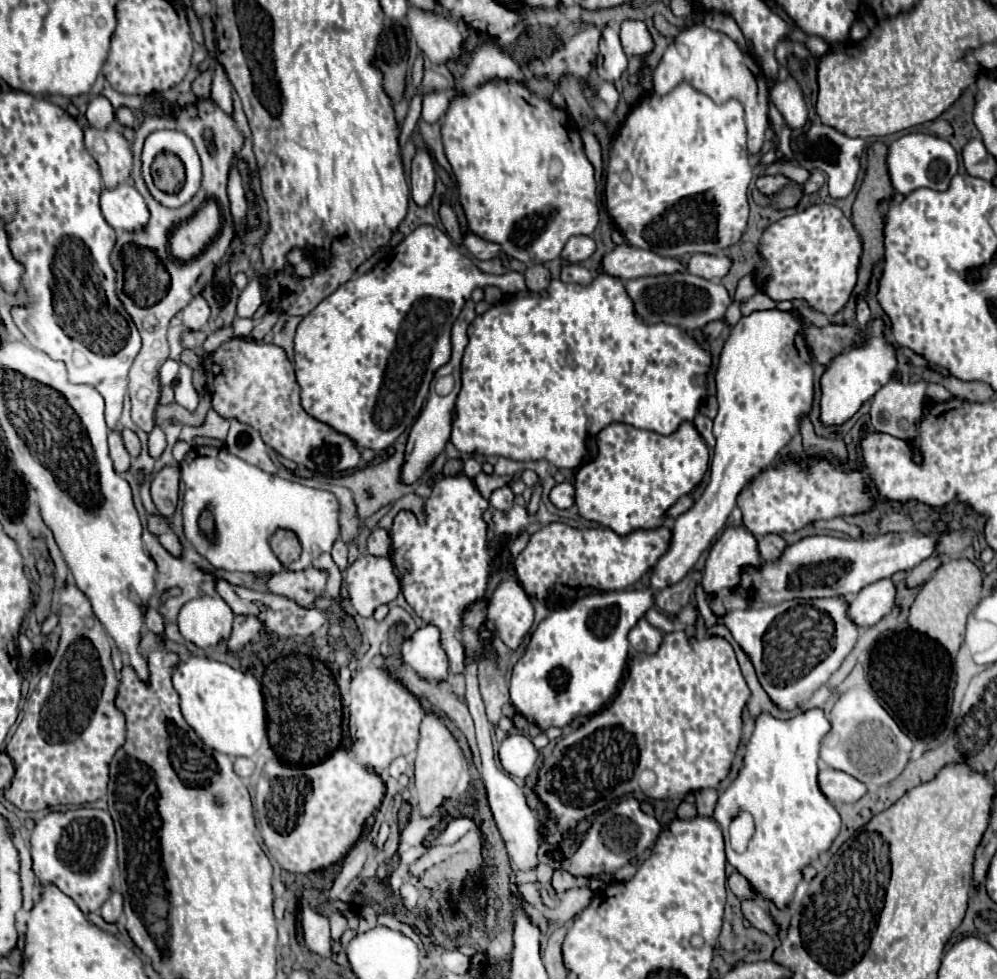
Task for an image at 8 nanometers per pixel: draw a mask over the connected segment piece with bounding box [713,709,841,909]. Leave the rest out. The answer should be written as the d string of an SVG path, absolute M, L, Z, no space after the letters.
M811 709L807 713L799 713L797 717L789 721L779 721L767 713L761 713L755 723L755 731L747 743L745 751L745 763L739 771L737 779L731 783L731 787L718 797L717 807L713 813L713 819L720 826L723 836L728 839L728 829L731 817L735 813L735 807L745 809L753 815L757 833L749 841L749 847L745 853L735 853L727 849L727 861L741 873L751 885L751 891L757 897L763 897L771 903L775 903L779 909L785 909L791 905L797 885L803 879L801 869L815 861L821 853L825 853L835 837L839 835L841 819L835 807L827 801L827 797L817 787L817 761L819 761L819 743L831 729L825 713L821 709Z

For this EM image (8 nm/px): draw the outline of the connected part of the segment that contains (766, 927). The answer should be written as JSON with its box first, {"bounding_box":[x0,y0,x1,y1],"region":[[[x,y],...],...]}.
{"bounding_box":[741,897,777,937],"region":[[[747,897],[747,899],[741,901],[741,911],[743,911],[743,917],[745,917],[753,927],[765,931],[765,933],[771,935],[771,937],[777,935],[777,925],[773,923],[771,915],[769,915],[767,911],[763,911],[763,909],[755,903],[753,897]]]}

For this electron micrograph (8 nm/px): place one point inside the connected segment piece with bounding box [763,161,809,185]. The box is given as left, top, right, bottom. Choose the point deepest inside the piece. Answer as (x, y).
(792, 172)

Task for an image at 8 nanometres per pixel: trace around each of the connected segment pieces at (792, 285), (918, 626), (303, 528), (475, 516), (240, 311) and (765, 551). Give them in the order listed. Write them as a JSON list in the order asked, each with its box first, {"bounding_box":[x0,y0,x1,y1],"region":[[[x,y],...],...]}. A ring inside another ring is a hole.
[{"bounding_box":[757,203,861,315],"region":[[[821,203],[769,225],[761,239],[761,255],[767,265],[759,267],[757,285],[767,279],[767,295],[771,299],[805,299],[813,309],[835,315],[849,301],[857,283],[861,239],[841,209]]]},{"bounding_box":[907,559,981,657],"region":[[[953,559],[943,563],[935,575],[921,587],[913,605],[909,607],[907,623],[911,629],[925,633],[927,637],[941,643],[951,657],[957,655],[963,637],[965,637],[965,623],[969,611],[981,599],[981,571],[969,559]]]},{"bounding_box":[181,447,341,573],"region":[[[193,447],[185,459],[181,461],[181,479],[185,483],[185,497],[183,497],[183,529],[185,537],[195,545],[195,549],[217,569],[225,571],[243,571],[243,573],[279,573],[285,567],[275,557],[275,553],[269,547],[269,537],[277,529],[289,529],[297,535],[301,543],[301,557],[293,561],[287,569],[289,571],[303,571],[311,567],[313,559],[317,559],[321,553],[329,553],[333,543],[341,537],[339,529],[339,501],[331,491],[323,489],[311,489],[301,483],[283,479],[273,473],[265,473],[255,465],[249,465],[247,461],[239,459],[237,455],[231,455],[227,449],[217,447]],[[205,507],[211,507],[215,517],[215,533],[219,535],[219,541],[209,541],[201,529],[199,529],[199,515]]]},{"bounding_box":[389,473,489,673],"region":[[[459,473],[459,475],[443,477],[435,481],[433,493],[425,503],[427,523],[421,525],[419,533],[417,533],[417,517],[411,513],[399,513],[391,529],[391,555],[389,557],[393,561],[395,573],[399,575],[403,595],[423,621],[433,621],[433,625],[441,629],[441,643],[449,655],[453,673],[463,673],[465,669],[465,649],[461,641],[455,637],[455,631],[461,627],[461,613],[467,605],[483,597],[487,581],[489,581],[489,555],[487,555],[487,539],[485,539],[487,525],[481,519],[487,505],[489,505],[487,499],[483,499],[483,495],[477,491],[473,479],[469,479],[465,473]]]},{"bounding_box":[237,281,263,317],"region":[[[249,281],[249,285],[241,291],[239,301],[237,301],[237,317],[253,317],[253,313],[259,309],[263,303],[261,297],[261,285],[259,281]]]},{"bounding_box":[757,535,787,563],"region":[[[761,535],[761,537],[757,537],[757,549],[759,549],[761,561],[771,561],[771,563],[777,561],[785,547],[787,547],[787,543],[779,535]]]}]

